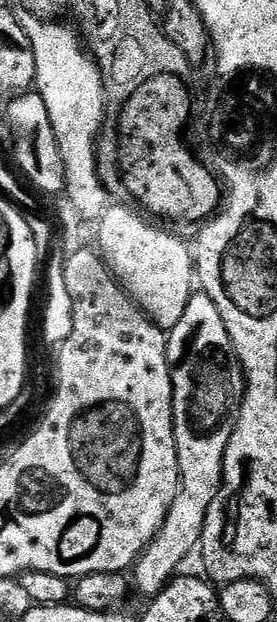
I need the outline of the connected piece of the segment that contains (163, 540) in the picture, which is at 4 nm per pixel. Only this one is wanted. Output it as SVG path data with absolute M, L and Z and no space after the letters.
M202 292L192 293L191 298L187 302L185 308L185 316L181 316L181 320L176 326L169 332L167 339L167 361L171 363L171 387L173 388L173 420L175 421L175 443L177 444L177 460L179 461L179 476L181 479L181 489L179 495L175 497L175 503L171 505L171 511L167 514L167 519L163 527L157 532L155 539L144 548L142 554L139 556L138 562L133 567L133 575L135 574L135 582L133 578L133 586L140 590L141 593L147 594L146 596L154 596L161 593L164 586L168 582L172 581L176 577L176 570L181 560L185 559L185 556L189 555L191 549L200 545L203 536L203 525L205 524L205 516L209 512L211 507L211 501L215 499L215 494L219 490L219 483L223 477L223 457L225 456L225 448L227 447L226 437L220 436L220 438L211 438L219 429L223 426L223 421L228 418L233 410L233 398L231 402L231 385L234 384L235 378L237 382L237 363L235 361L235 355L231 352L231 341L229 340L229 334L225 332L225 322L221 320L221 314L217 312L217 306L213 304L213 300L209 300L209 296Z

